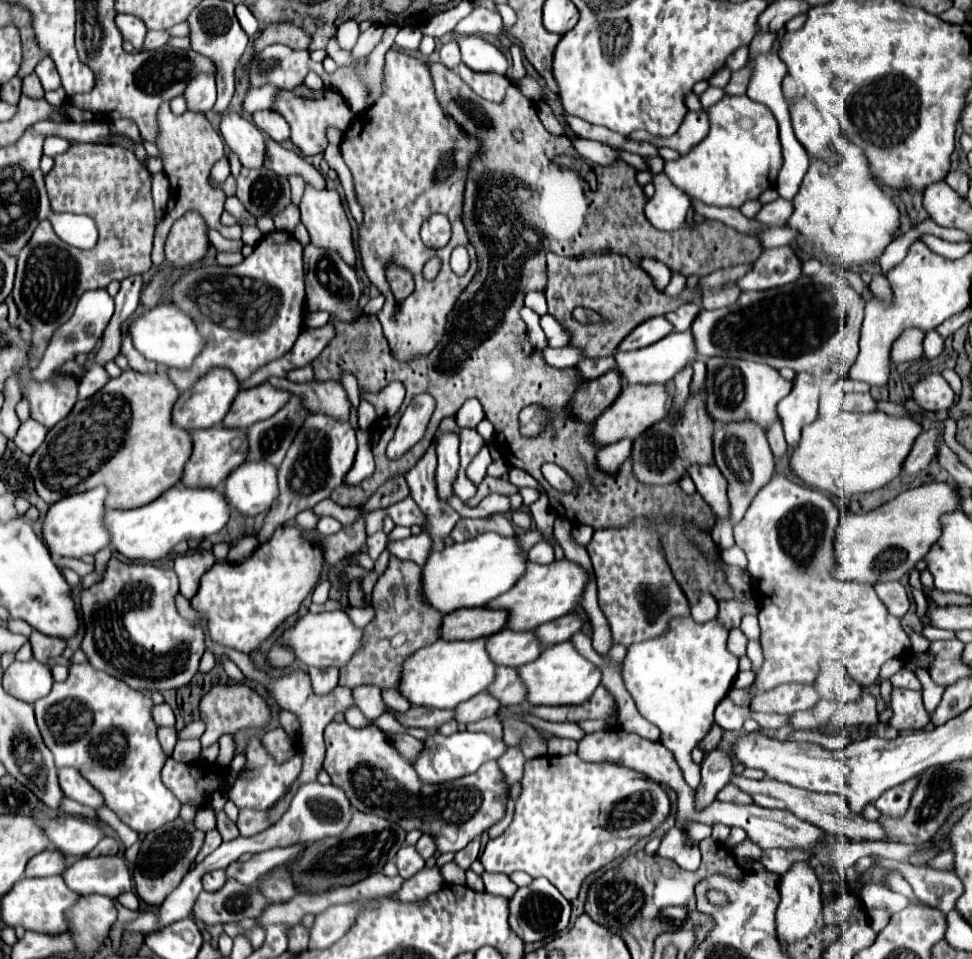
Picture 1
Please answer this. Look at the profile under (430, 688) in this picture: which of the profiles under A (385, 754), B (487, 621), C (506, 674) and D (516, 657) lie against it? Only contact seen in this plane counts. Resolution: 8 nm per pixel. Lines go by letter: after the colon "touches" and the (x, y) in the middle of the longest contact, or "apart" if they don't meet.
A: apart
B: touches (463, 639)
C: touches (494, 679)
D: touches (489, 653)

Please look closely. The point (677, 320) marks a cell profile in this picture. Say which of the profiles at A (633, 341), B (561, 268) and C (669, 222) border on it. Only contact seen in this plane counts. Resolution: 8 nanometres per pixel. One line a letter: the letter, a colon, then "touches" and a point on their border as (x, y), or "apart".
A: touches (668, 321)
B: touches (680, 305)
C: apart

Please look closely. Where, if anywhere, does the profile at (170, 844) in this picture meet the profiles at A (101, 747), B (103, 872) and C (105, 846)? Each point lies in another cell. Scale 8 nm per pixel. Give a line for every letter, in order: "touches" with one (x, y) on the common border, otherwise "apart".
A: touches (160, 826)
B: touches (132, 877)
C: apart

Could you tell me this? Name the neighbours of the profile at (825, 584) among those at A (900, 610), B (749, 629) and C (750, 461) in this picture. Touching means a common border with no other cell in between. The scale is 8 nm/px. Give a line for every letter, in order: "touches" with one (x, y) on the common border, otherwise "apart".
A: touches (884, 604)
B: touches (759, 627)
C: touches (754, 497)

